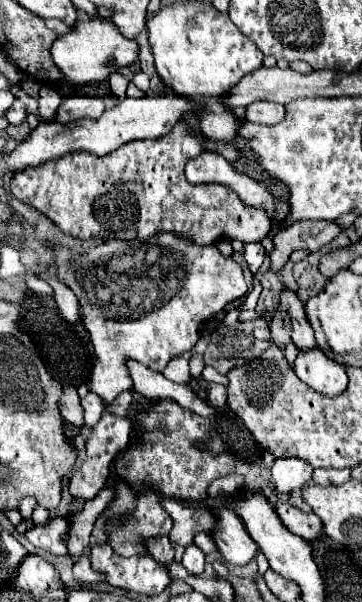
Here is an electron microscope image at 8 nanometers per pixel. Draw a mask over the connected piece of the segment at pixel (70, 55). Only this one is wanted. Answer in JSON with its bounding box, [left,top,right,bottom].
[50,16,138,84]

